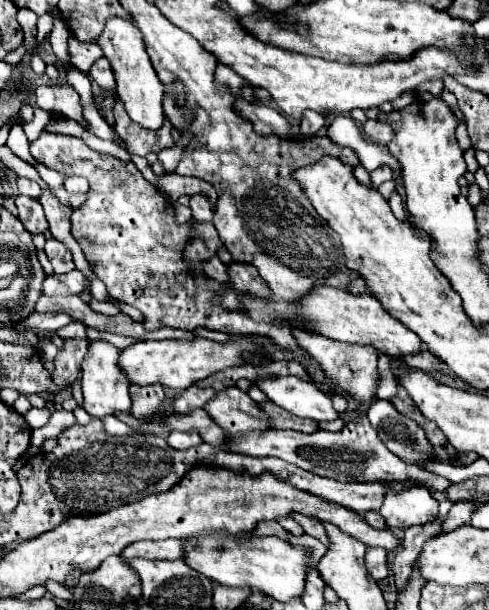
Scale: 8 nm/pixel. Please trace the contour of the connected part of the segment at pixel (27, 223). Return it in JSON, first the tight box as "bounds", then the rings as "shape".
{"bounds":[16,195,48,235],"shape":[[[20,195],[16,199],[16,207],[20,211],[18,219],[26,227],[26,231],[30,231],[32,235],[38,235],[38,233],[44,233],[48,229],[48,221],[44,217],[44,209],[42,209],[38,199],[32,199],[28,195]]]}

